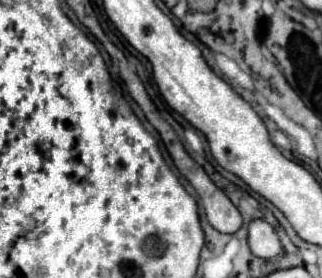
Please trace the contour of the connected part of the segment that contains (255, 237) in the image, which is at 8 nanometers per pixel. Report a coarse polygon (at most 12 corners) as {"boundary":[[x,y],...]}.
{"boundary":[[261,218],[249,222],[249,248],[259,258],[283,254],[275,230]]}

